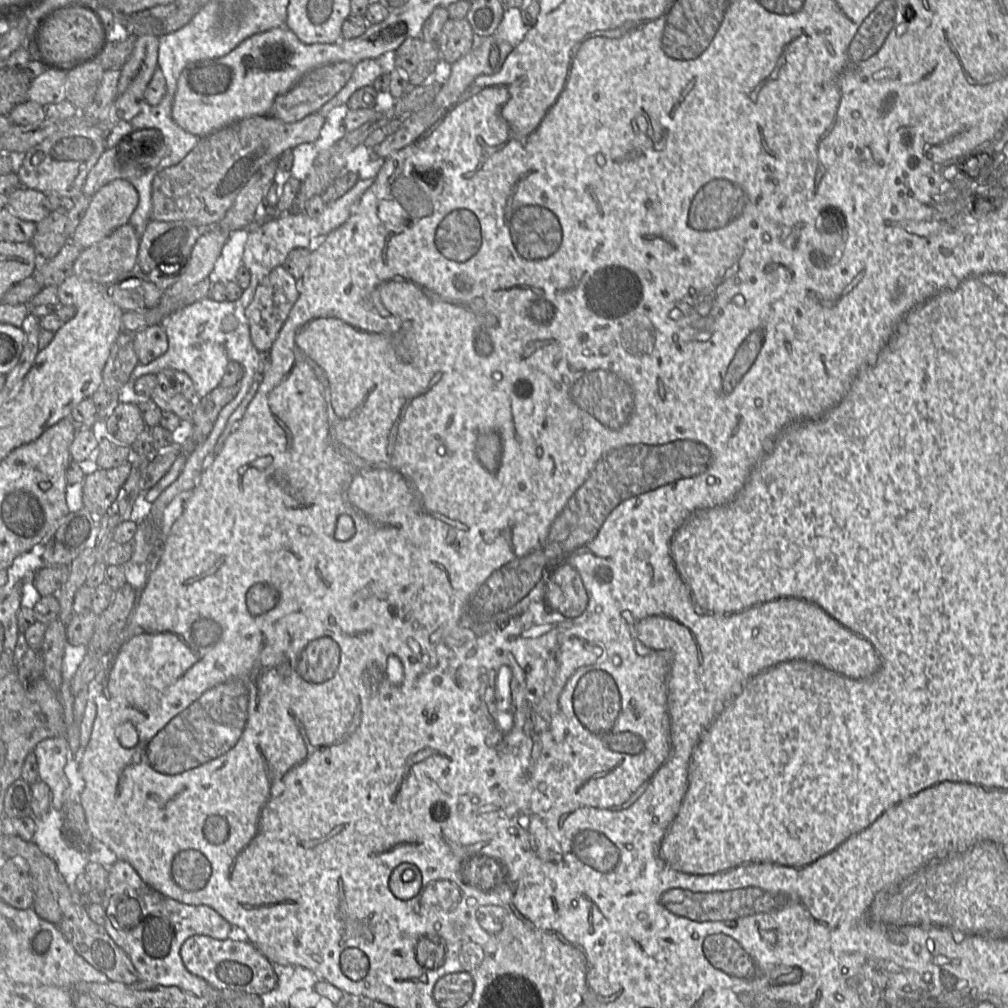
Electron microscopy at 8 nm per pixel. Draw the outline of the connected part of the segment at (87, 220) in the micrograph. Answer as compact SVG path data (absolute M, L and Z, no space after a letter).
M115 179L101 187L92 197L85 216L80 221L71 242L82 249L88 248L108 236L116 228L129 222L130 217L136 209L139 196L135 187L125 179Z

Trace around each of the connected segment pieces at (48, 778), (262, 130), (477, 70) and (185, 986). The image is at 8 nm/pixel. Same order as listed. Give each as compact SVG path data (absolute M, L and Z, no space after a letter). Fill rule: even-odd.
M53 737L40 741L32 751L38 763L38 778L46 783L52 793L50 808L62 809L63 795L68 787L68 781L64 773L64 767L71 752L66 737Z
M313 113L308 115L304 119L295 123L285 123L279 119L271 116L251 116L229 124L207 136L200 137L196 146L185 156L185 158L178 164L167 167L156 174L152 181L152 212L151 220L158 221L187 221L199 227L211 227L219 223L219 221L224 217L227 210L231 207L241 190L248 183L250 178L264 165L267 163L277 160L280 155L288 150L294 149L295 147L304 143L314 143L320 134L320 131L324 125L325 117L320 113Z
M493 34L480 36L479 42L480 47L475 48L474 38L470 51L451 64L451 74L435 96L435 103L439 107L440 116L478 76L497 73L513 50L511 44L495 38Z
M119 859L109 869L101 905L106 913L104 928L129 956L138 972L140 982L176 986L197 996L203 996L213 988L203 978L190 973L180 955L182 944L191 936L206 935L218 940L228 938L231 924L213 908L208 905L188 905L164 896L144 883L128 862ZM127 898L136 899L141 910L140 920L132 929L123 928L116 914L118 904Z

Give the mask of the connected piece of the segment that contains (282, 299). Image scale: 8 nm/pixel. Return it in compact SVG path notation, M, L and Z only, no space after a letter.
M283 266L275 267L261 280L251 303L245 310L251 341L259 352L270 351L298 296L299 281Z

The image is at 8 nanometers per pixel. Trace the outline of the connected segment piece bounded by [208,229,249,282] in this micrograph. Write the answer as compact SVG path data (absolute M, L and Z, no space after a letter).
M240 229L228 235L213 270L208 276L212 282L235 282L237 270L243 265L242 257L248 234L249 229Z

